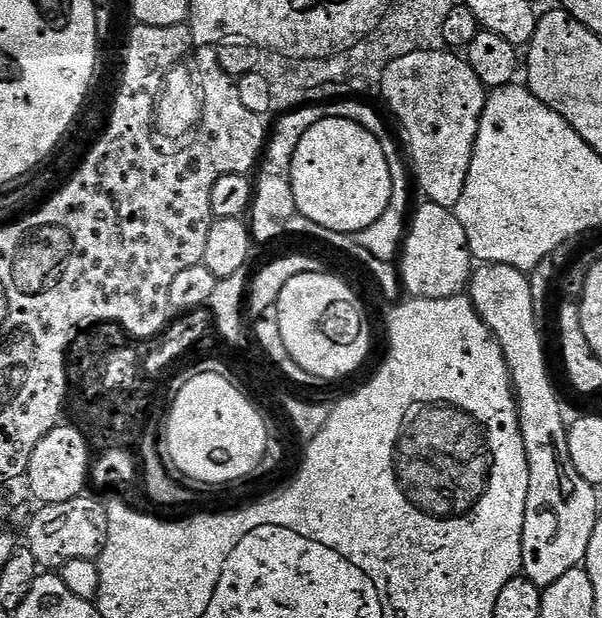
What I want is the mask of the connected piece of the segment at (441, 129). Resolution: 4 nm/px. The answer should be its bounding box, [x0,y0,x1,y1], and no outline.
[380,50,485,210]

